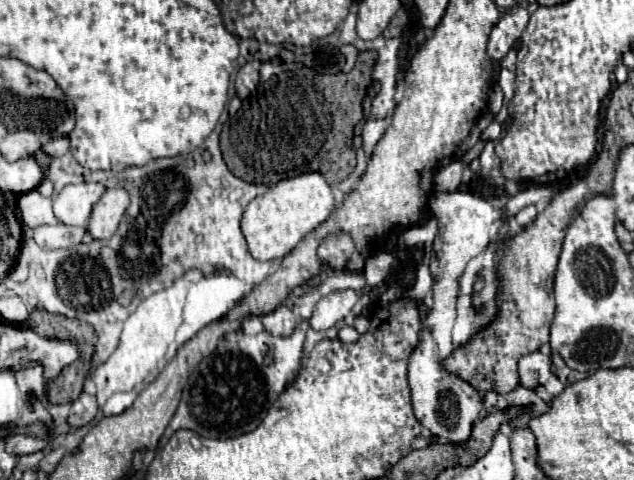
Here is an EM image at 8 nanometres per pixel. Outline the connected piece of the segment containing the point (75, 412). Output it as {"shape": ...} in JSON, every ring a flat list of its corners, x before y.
{"shape":[[82,393,82,395,72,403,72,409,70,409,70,415,68,415,70,427,84,427,84,425,88,425,88,423,96,417,96,411,98,411,96,397]]}

